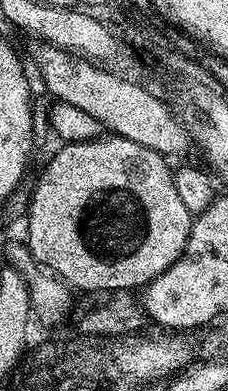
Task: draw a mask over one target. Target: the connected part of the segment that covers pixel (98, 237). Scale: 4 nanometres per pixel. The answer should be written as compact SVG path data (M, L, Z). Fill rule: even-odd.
M111 134L92 141L62 143L59 148L47 161L30 199L26 243L31 257L39 268L57 275L71 288L79 287L82 293L145 288L181 257L190 236L192 216L176 194L167 156Z

